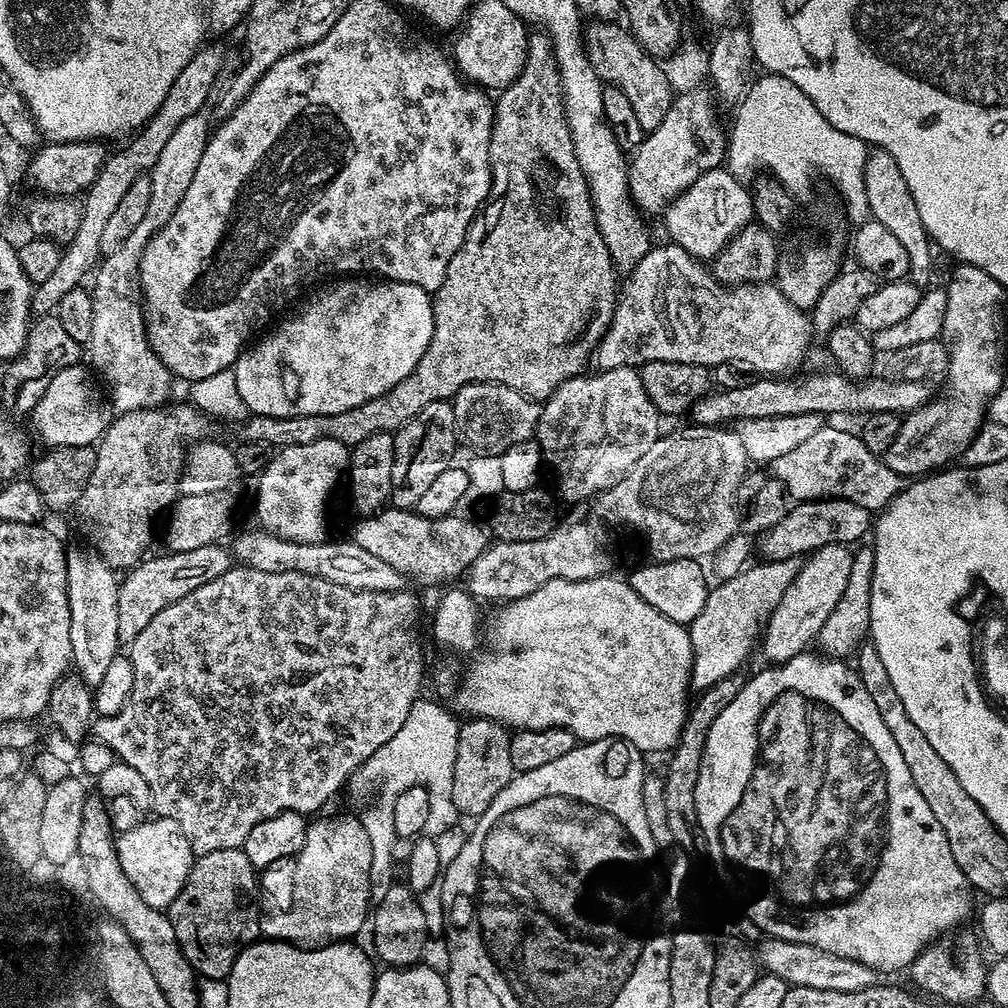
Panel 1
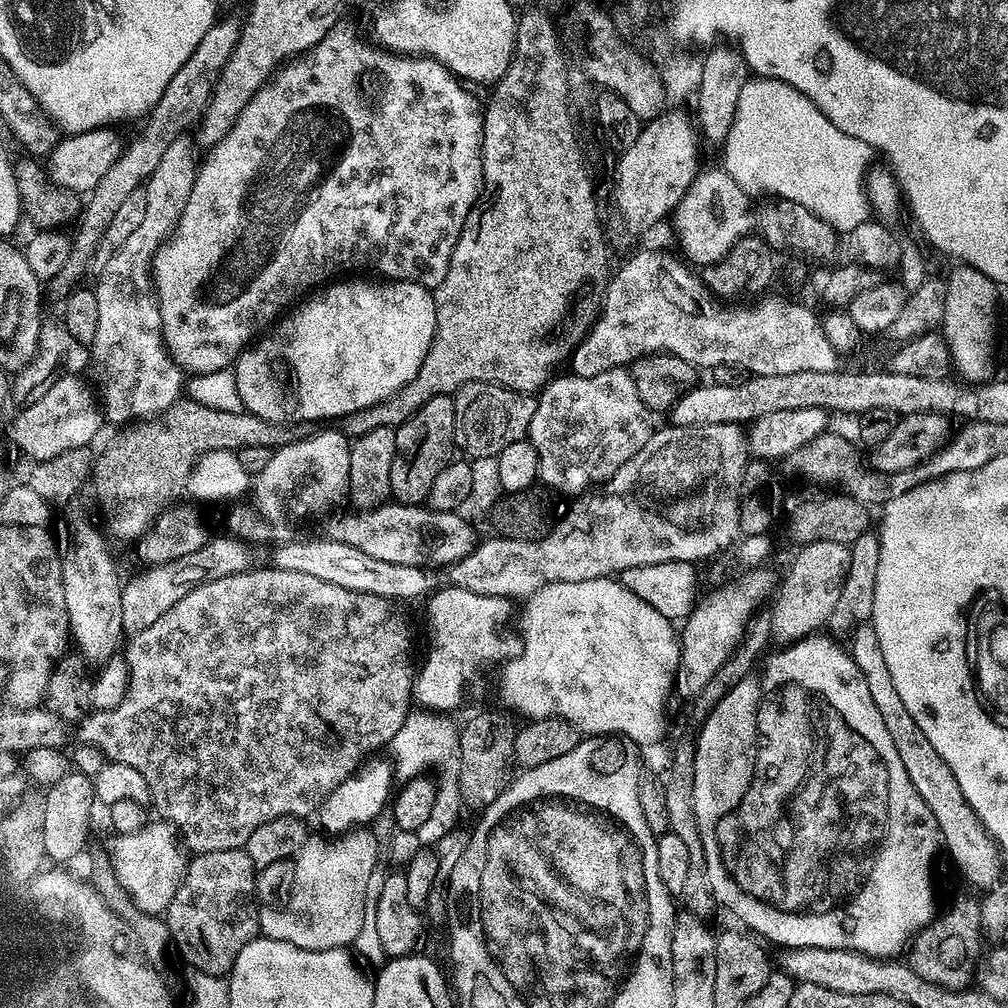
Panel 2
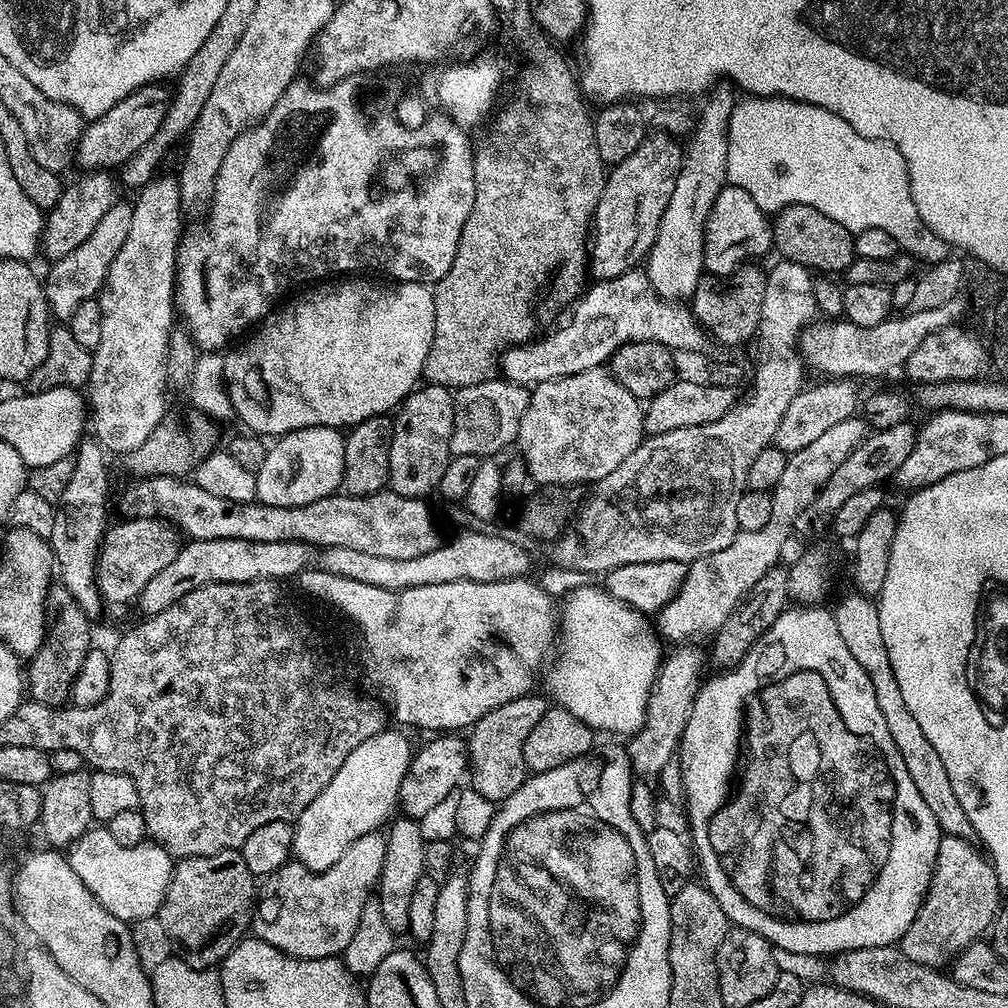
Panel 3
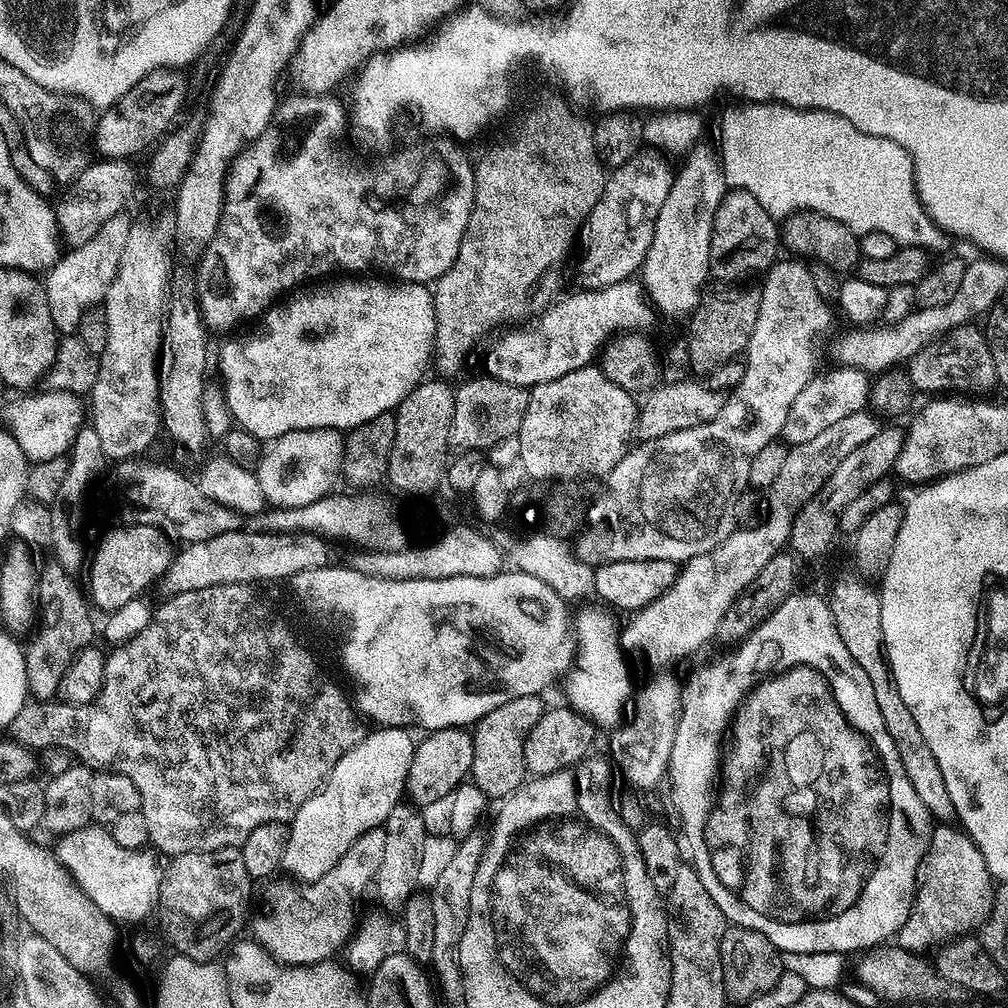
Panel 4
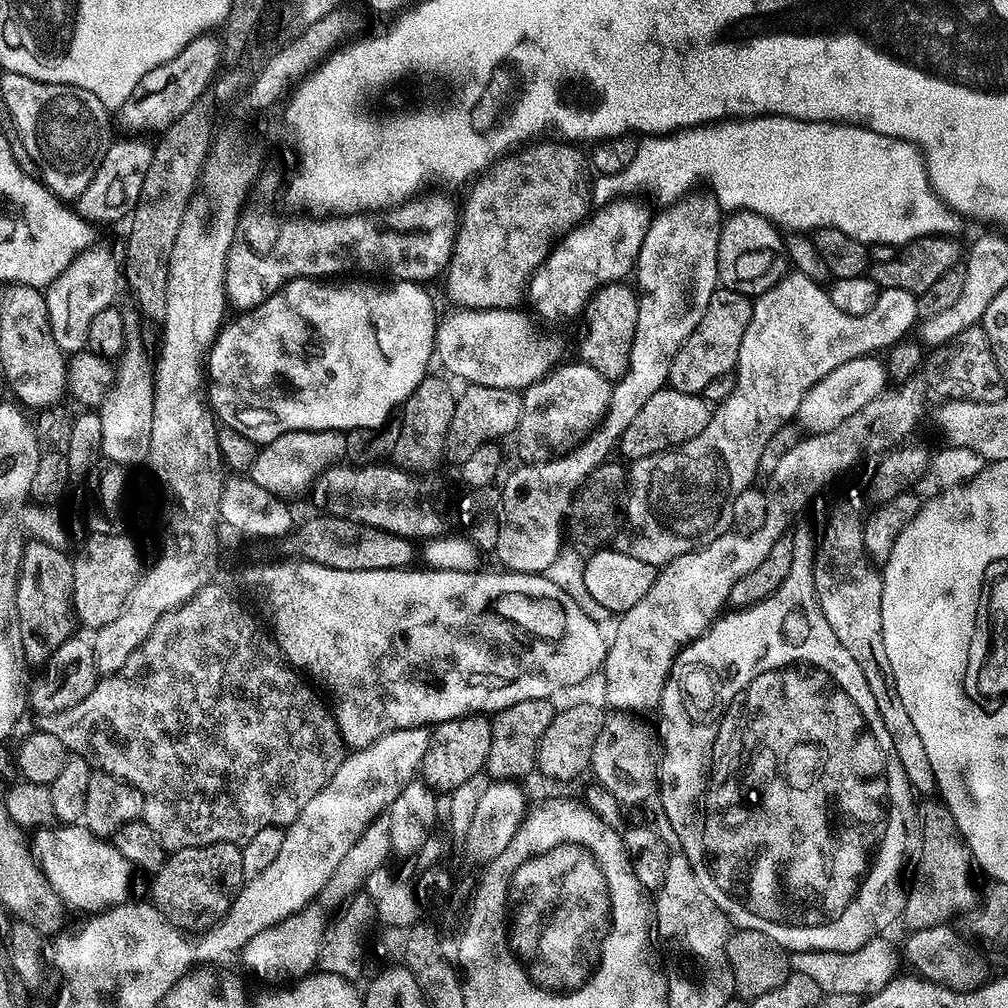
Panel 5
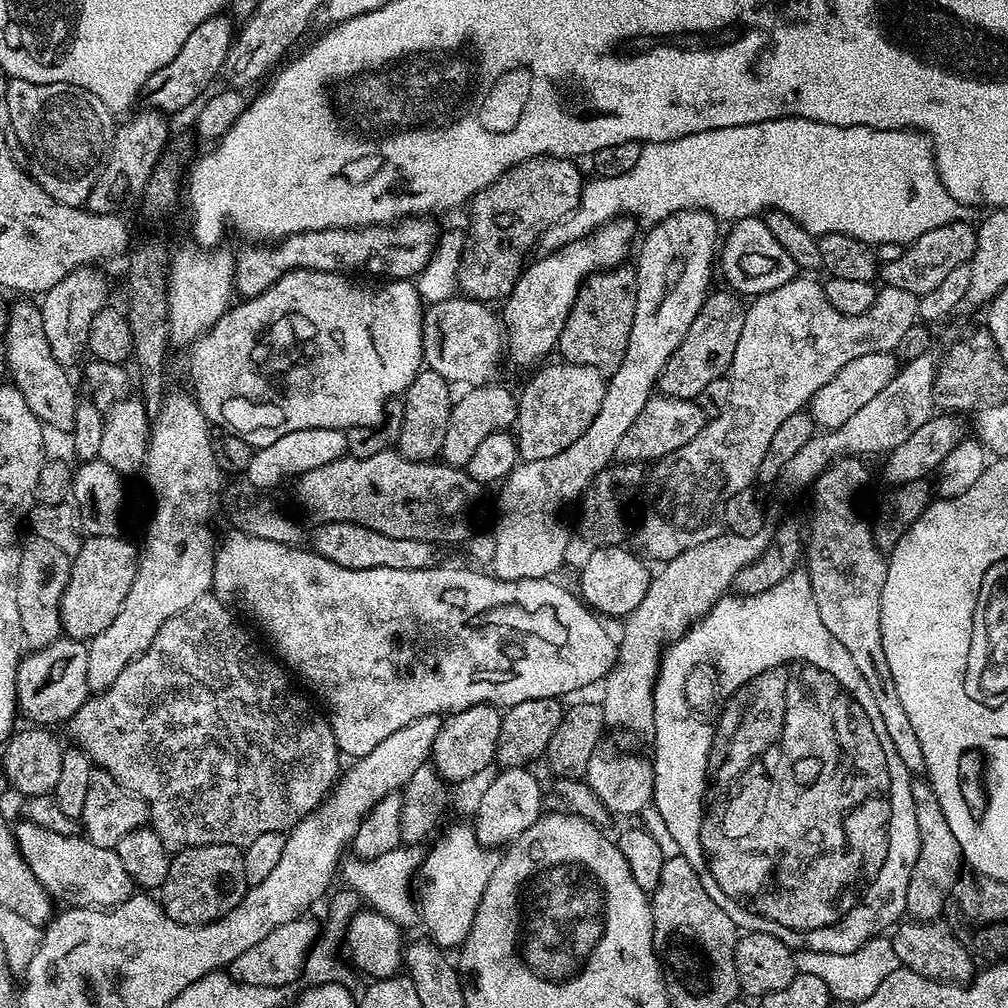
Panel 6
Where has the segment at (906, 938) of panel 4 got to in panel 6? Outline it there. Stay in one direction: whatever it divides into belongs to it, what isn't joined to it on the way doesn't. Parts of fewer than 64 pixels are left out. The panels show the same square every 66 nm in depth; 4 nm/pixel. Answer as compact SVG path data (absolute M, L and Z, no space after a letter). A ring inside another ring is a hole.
M924 780L913 781L912 797L916 803L914 818L918 818L920 849L908 879L904 906L907 915L913 921L932 922L939 917L936 915L947 906L952 891L954 891L953 896L957 891L956 879L960 876L960 864L962 868L965 858L958 846L958 838L954 838L954 830L950 830L950 822L946 822L946 814L942 814L942 806L938 806L937 795L934 794L931 785Z

